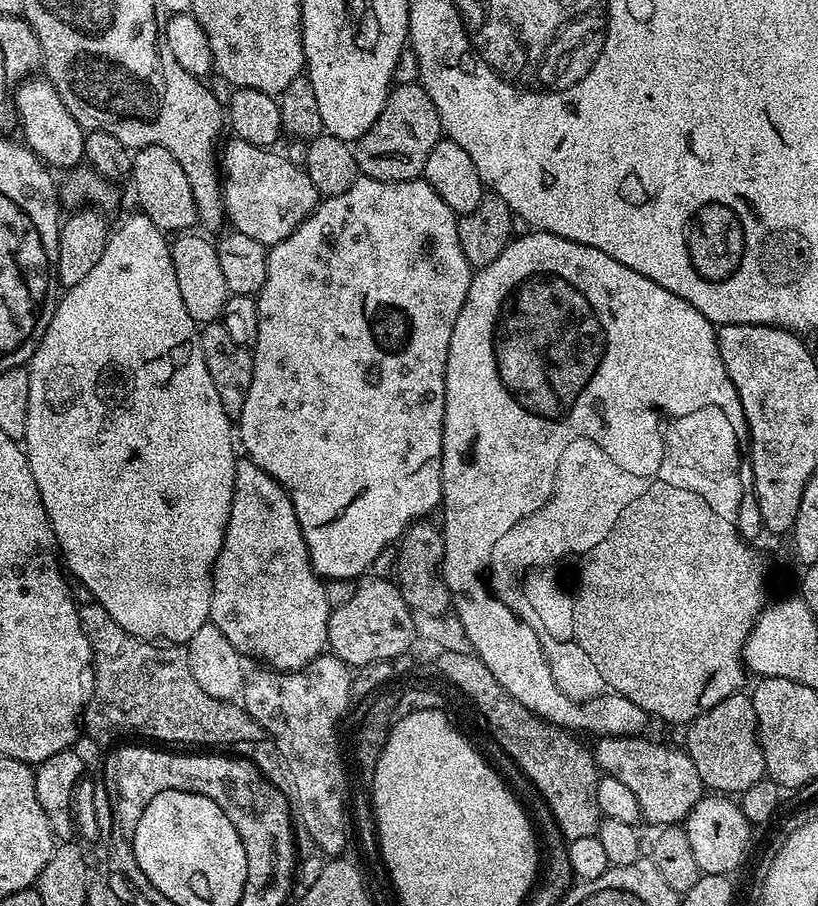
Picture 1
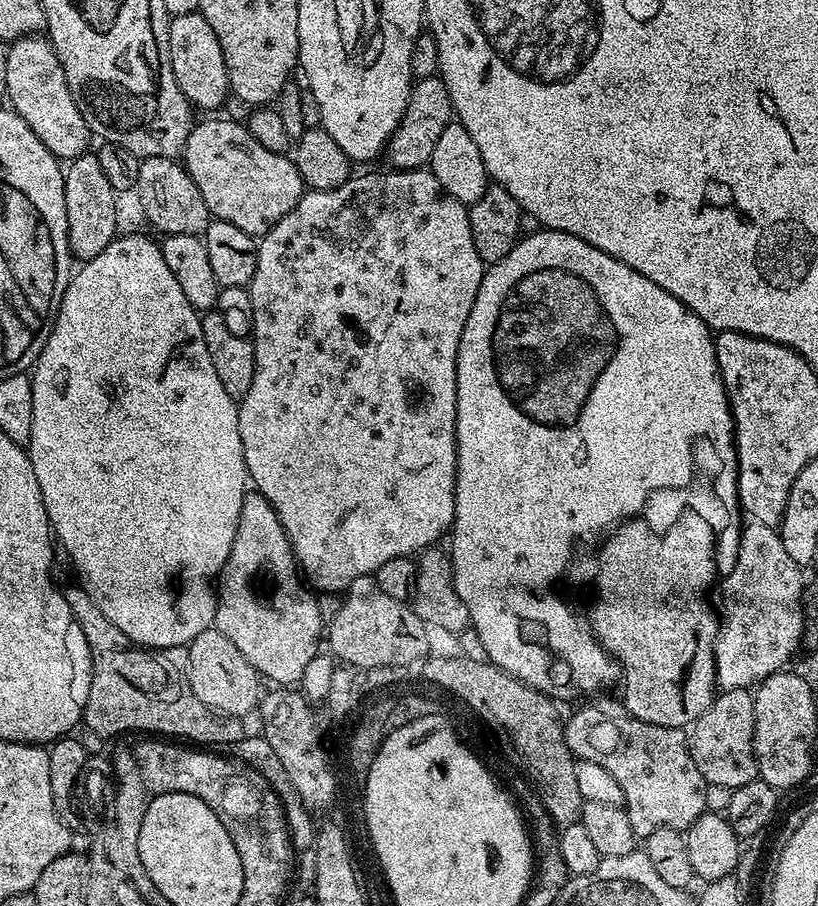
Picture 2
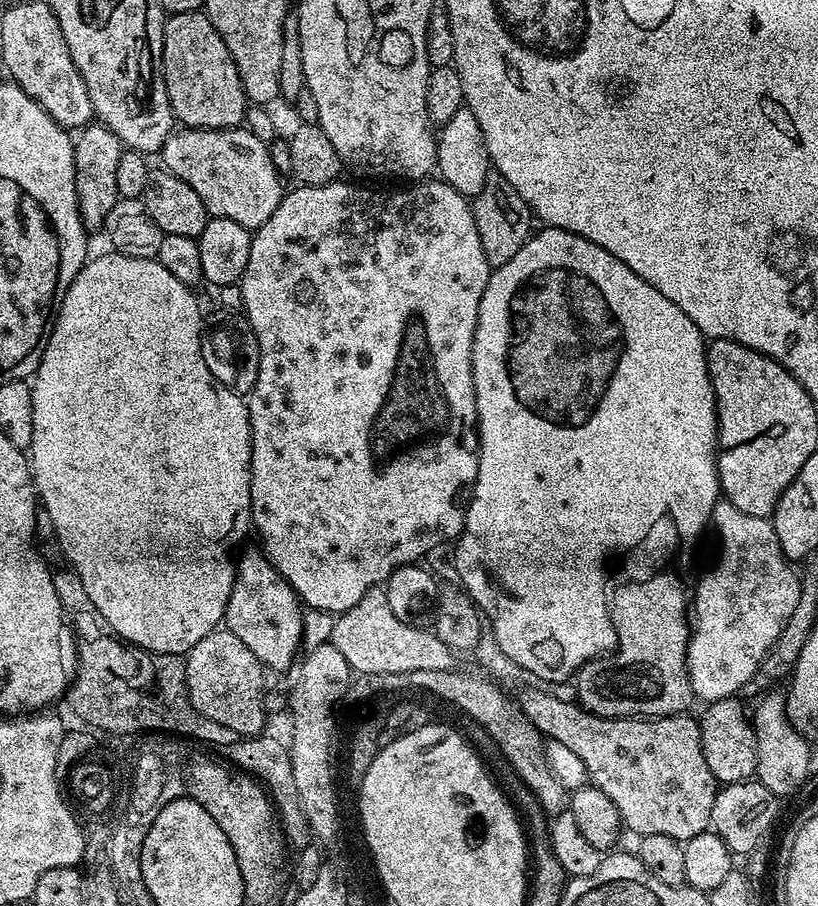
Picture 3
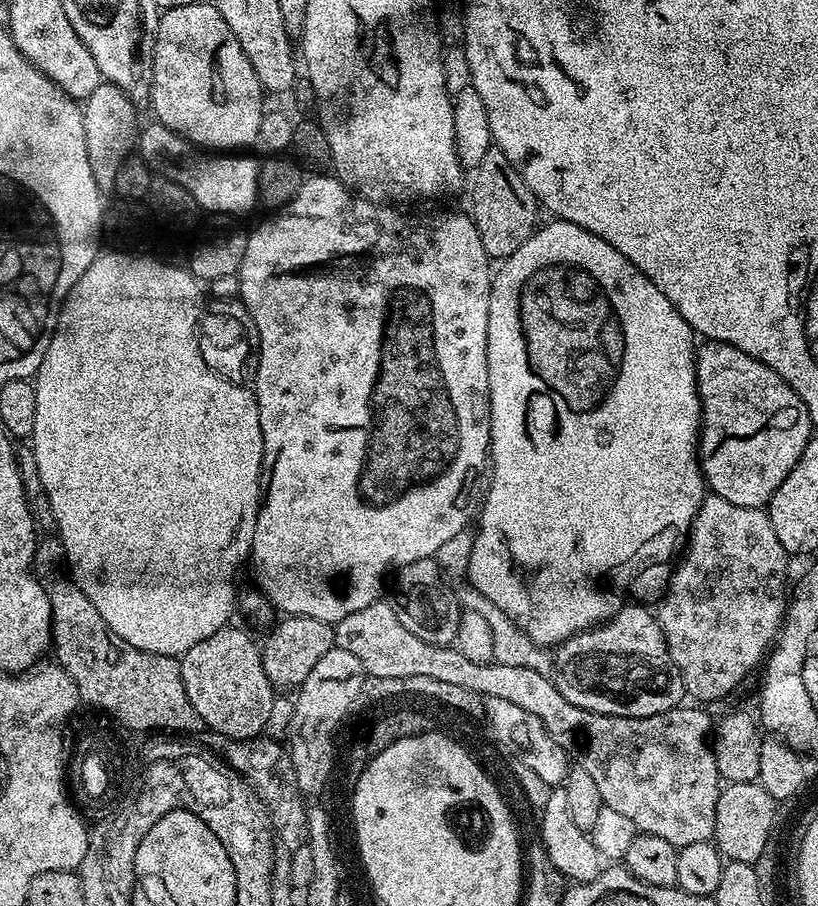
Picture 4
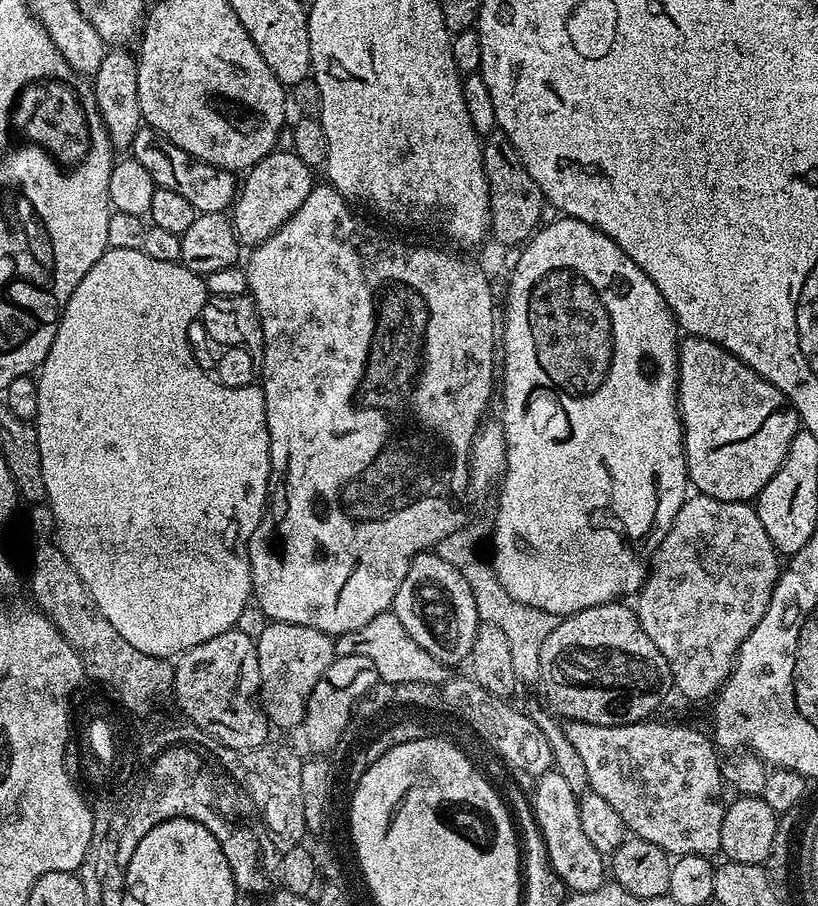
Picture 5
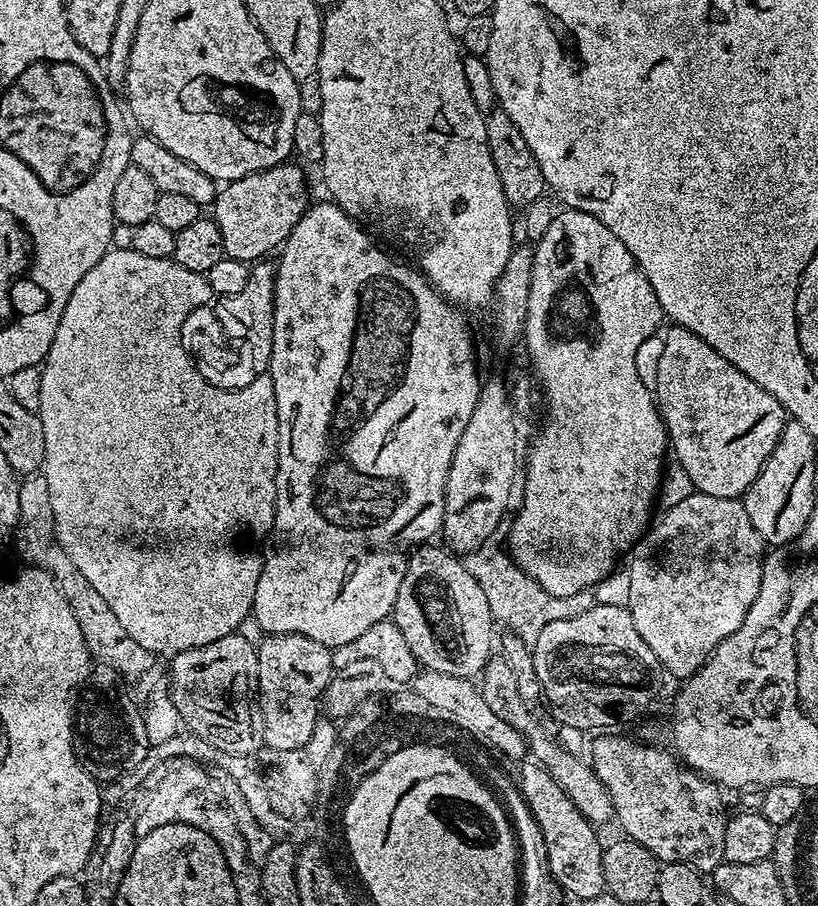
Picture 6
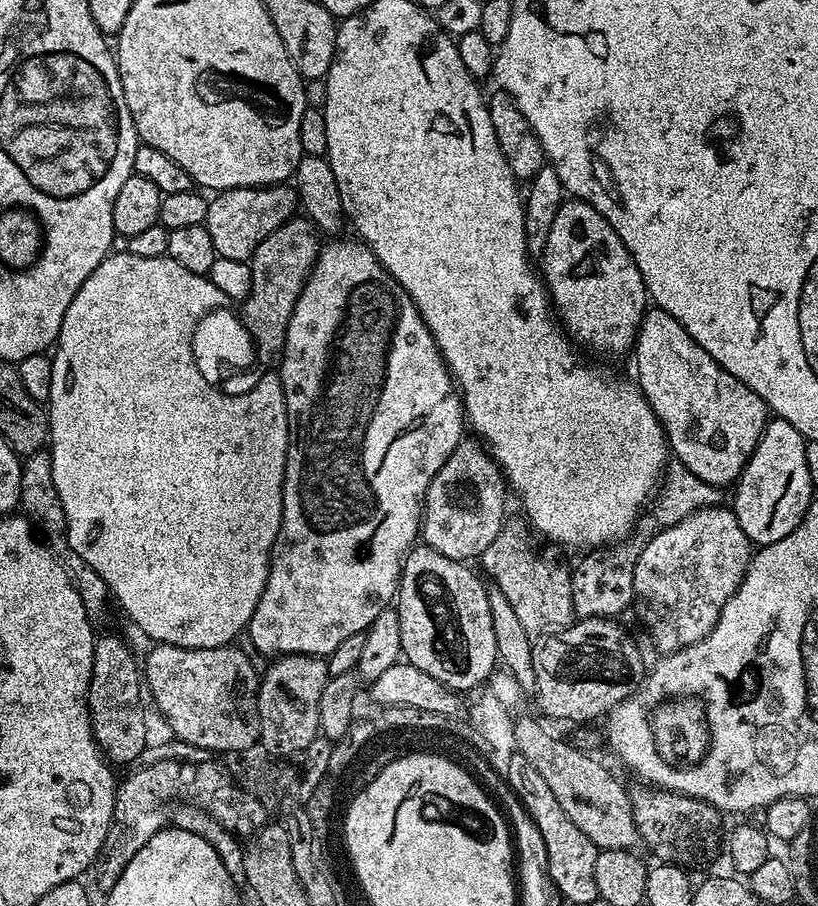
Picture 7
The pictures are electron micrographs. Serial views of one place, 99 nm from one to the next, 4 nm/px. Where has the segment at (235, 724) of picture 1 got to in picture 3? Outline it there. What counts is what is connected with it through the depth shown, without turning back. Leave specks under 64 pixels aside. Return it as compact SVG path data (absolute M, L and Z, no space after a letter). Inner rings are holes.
M53 571L52 581L54 590L58 590L58 602L64 607L64 615L70 618L76 645L76 675L72 677L66 701L73 714L89 724L85 724L89 729L117 732L115 735L120 738L135 733L175 734L180 738L193 736L201 740L201 745L217 744L220 750L235 742L238 737L234 730L194 710L188 697L188 683L184 680L184 660L179 655L148 652L120 639L106 618L98 614L94 602L90 602L82 578L78 578L76 572Z

